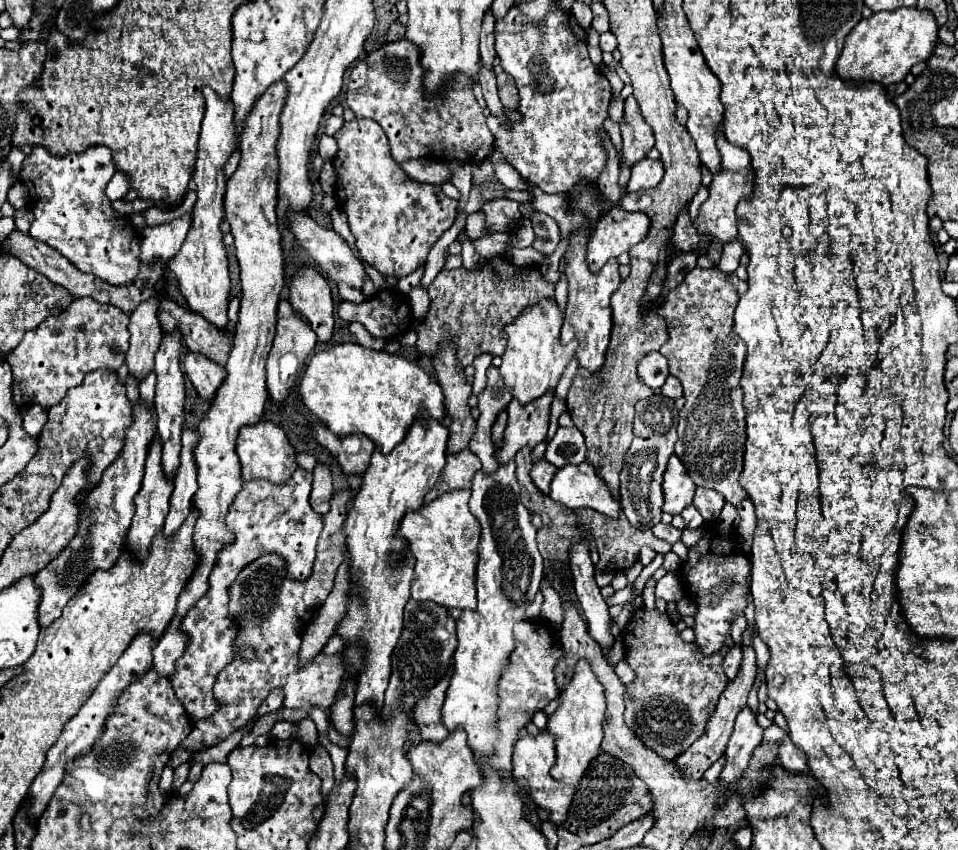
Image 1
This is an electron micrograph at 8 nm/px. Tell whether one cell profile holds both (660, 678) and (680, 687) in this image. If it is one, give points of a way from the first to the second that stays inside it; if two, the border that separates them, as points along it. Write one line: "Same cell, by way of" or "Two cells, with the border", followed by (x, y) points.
Same cell, by way of (664, 687)

